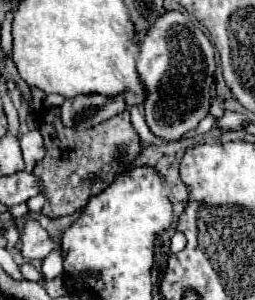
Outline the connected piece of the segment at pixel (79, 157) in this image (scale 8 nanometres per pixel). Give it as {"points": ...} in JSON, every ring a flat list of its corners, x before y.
{"points":[[51,108,41,116,41,134,45,138,47,154,37,164,33,174,43,182,43,196,47,198,43,214,49,218,73,214,81,210,89,196,107,188,115,176,133,166,133,160,141,152,141,142,137,132,129,122,129,112,121,112,97,126,97,132,77,132,61,124,59,108]]}

